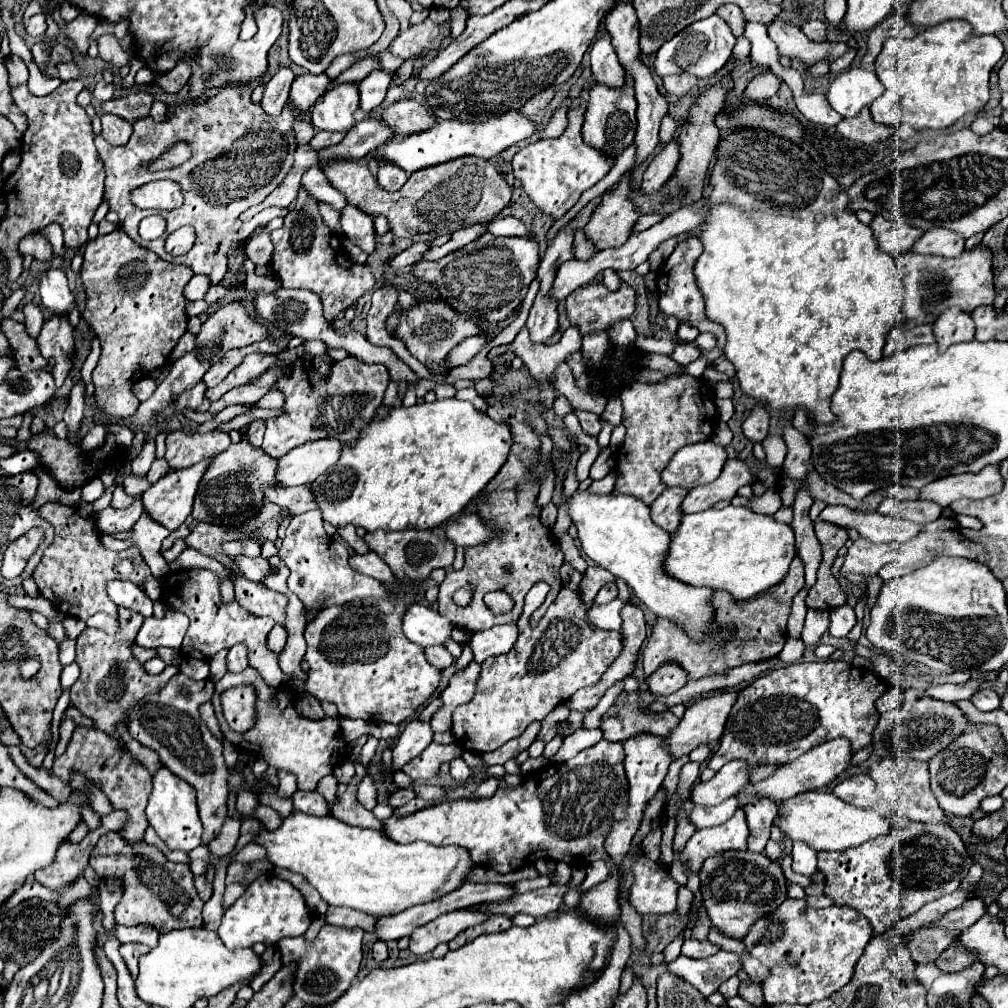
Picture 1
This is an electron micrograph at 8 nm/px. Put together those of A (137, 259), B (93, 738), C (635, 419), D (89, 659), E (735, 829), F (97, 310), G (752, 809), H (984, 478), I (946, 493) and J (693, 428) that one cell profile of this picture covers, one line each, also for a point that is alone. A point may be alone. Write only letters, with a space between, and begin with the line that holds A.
A F
B
C J
D
E
G
H I

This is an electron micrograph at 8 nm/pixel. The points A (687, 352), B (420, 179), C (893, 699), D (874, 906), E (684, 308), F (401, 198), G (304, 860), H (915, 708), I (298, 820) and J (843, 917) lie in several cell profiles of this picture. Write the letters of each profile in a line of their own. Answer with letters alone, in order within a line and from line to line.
A
B F
C
D
E
G I
H
J

